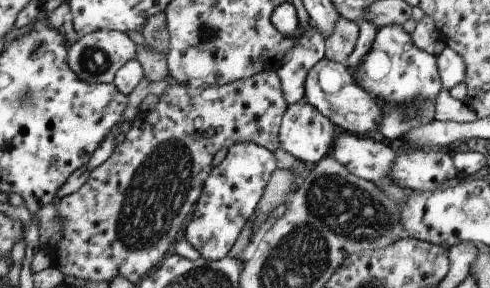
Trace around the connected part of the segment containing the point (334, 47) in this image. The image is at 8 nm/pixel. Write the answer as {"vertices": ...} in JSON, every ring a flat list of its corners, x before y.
{"vertices":[[338,16,338,21,332,29,330,35,325,36,324,57,330,61,345,63,348,55,354,49,356,39,358,39,359,27,354,23]]}

